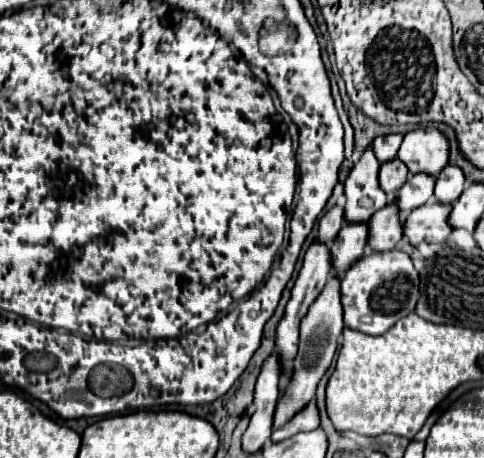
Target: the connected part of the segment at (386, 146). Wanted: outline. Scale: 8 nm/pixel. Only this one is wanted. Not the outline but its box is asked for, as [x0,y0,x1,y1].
[372,134,402,162]

